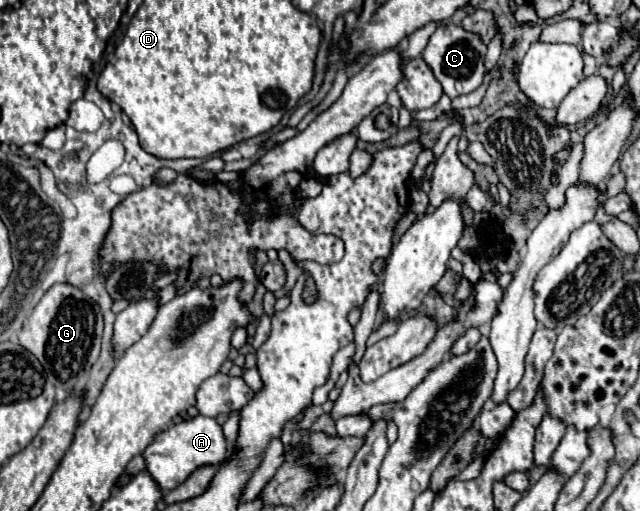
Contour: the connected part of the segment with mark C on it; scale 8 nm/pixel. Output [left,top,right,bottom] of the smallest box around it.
[422,24,486,98]

